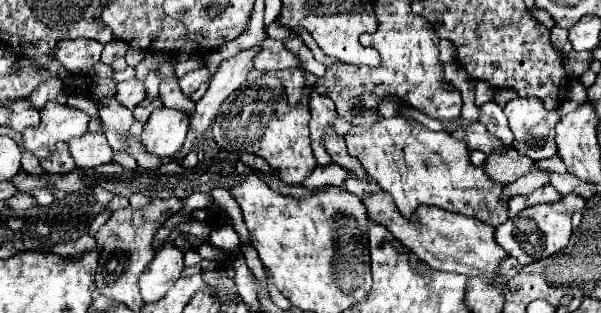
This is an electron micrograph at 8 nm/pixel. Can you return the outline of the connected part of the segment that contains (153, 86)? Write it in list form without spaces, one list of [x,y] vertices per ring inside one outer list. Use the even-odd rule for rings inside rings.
[[[151,71],[145,79],[145,97],[148,100],[152,100],[159,95],[159,73],[157,71]]]

